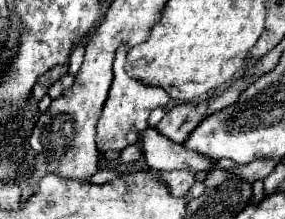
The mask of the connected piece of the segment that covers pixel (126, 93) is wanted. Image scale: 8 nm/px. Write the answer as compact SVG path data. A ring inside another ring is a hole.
M122 43L120 49L116 51L116 59L114 59L114 81L110 85L110 93L108 99L102 107L102 115L96 123L96 145L100 153L106 151L122 151L122 147L128 147L132 143L138 141L138 131L148 127L148 115L152 109L162 107L170 101L168 93L162 87L156 85L146 85L144 81L128 75L126 71L126 55L128 55L128 45Z

